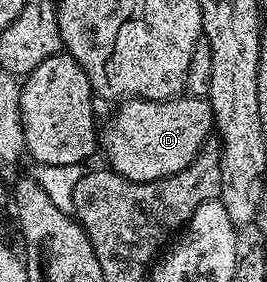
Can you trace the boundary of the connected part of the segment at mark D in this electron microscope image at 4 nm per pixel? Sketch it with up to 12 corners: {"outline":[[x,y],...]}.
{"outline":[[132,99],[101,132],[131,182],[179,174],[214,131],[208,99]]}

